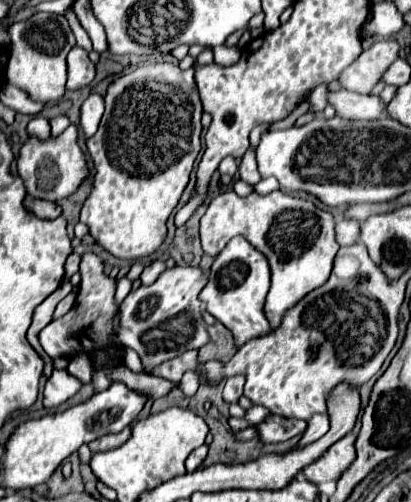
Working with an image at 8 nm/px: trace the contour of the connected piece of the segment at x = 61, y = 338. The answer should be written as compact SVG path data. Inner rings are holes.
M85 252L81 256L79 274L81 274L81 286L79 286L75 306L65 316L49 322L41 330L39 342L49 356L63 356L63 358L75 358L77 354L93 356L97 350L103 350L119 366L125 360L125 350L117 342L117 332L113 326L113 320L117 316L117 310L119 310L115 304L115 298L113 298L115 280L105 276L103 260L93 252Z

